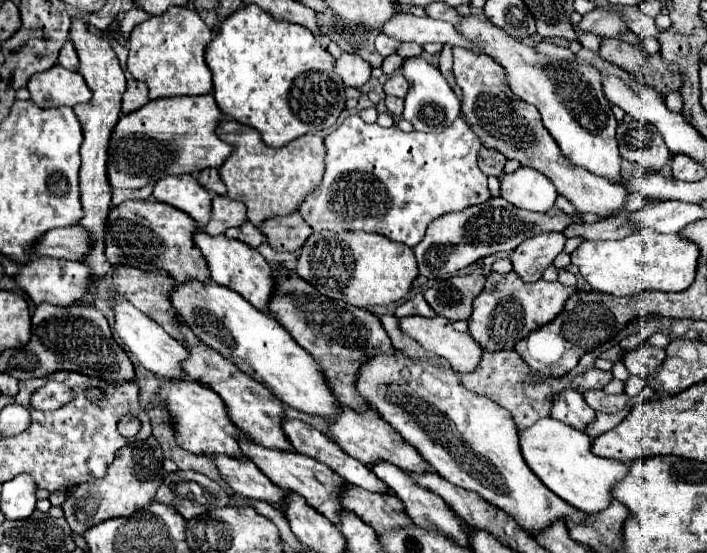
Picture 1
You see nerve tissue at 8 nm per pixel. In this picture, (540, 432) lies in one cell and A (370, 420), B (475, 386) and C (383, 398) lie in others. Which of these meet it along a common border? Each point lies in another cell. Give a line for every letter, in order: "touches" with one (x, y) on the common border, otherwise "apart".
A: apart
B: touches (534, 422)
C: touches (541, 480)

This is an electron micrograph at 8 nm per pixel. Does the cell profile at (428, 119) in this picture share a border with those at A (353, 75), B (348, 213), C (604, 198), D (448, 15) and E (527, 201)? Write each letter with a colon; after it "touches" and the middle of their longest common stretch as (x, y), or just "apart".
A: apart
B: touches (440, 131)
C: touches (460, 108)
D: apart
E: apart

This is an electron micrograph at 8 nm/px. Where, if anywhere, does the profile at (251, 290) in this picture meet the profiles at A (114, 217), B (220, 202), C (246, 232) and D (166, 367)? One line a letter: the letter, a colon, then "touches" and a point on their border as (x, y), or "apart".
A: touches (202, 254)
B: touches (211, 235)
C: touches (240, 241)
D: apart

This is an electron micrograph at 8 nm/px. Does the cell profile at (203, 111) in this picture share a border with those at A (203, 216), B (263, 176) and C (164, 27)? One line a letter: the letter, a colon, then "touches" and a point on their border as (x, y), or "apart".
A: touches (175, 173)
B: touches (223, 140)
C: touches (181, 95)

